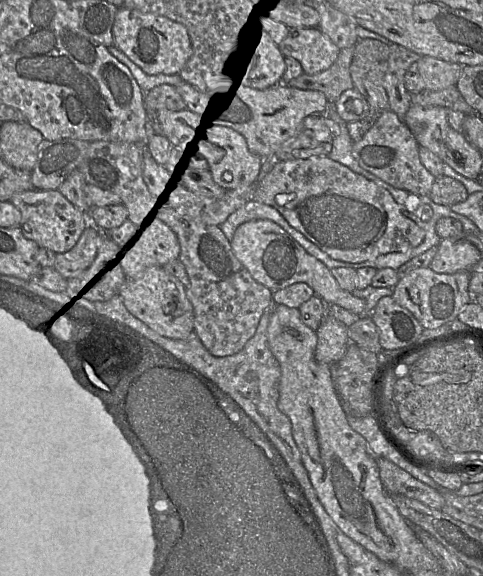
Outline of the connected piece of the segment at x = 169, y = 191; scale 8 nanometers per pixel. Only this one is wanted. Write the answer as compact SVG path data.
M325 157L276 161L270 172L250 186L227 190L221 198L210 198L189 186L169 183L158 193L162 202L186 217L207 225L220 226L237 209L249 201L274 207L288 223L331 258L351 263L376 259L392 252L408 251L423 241L425 232L413 220L405 217L393 196L373 181L350 170L347 166Z

